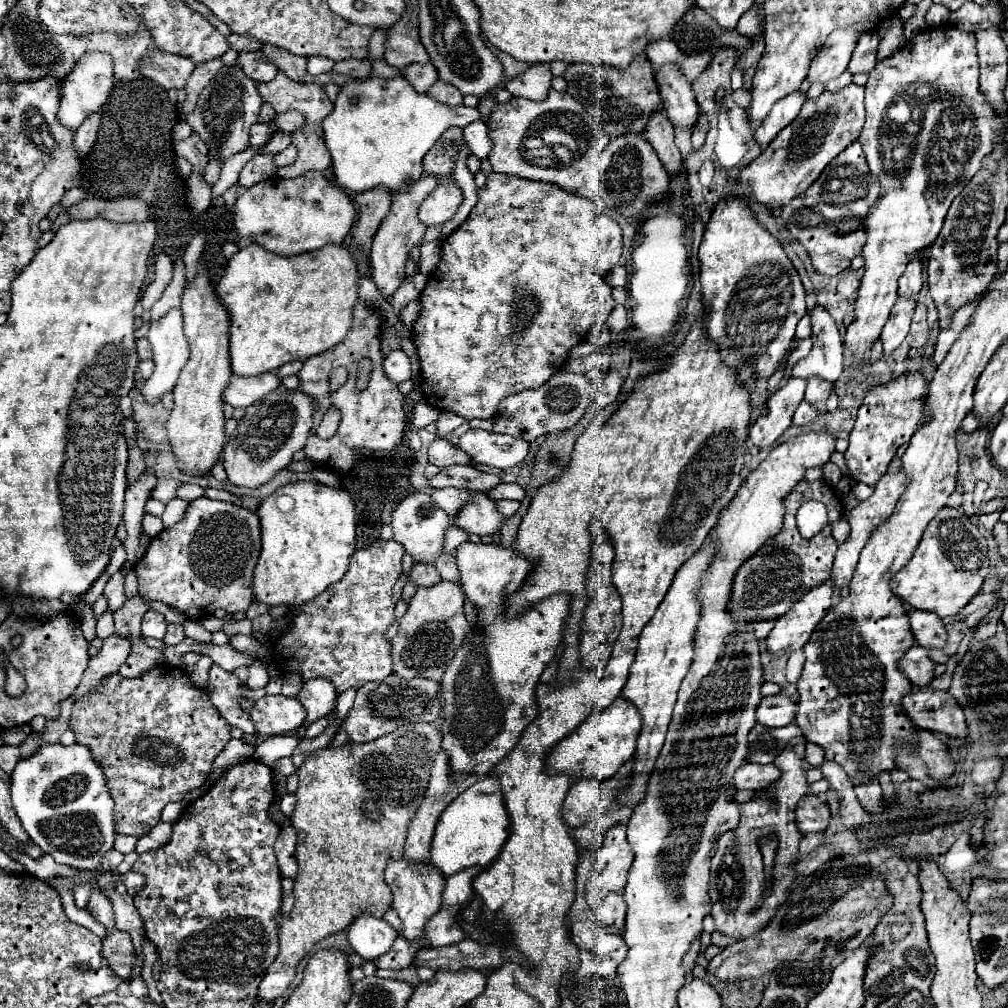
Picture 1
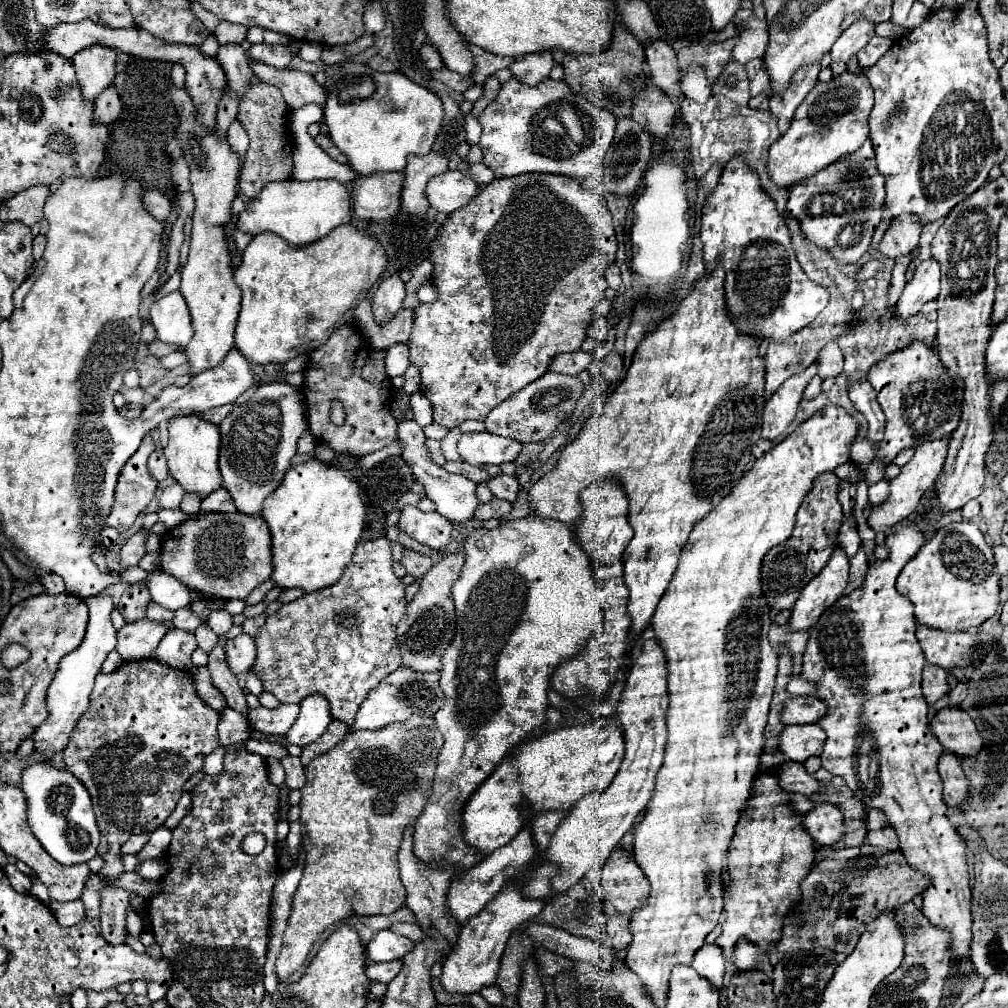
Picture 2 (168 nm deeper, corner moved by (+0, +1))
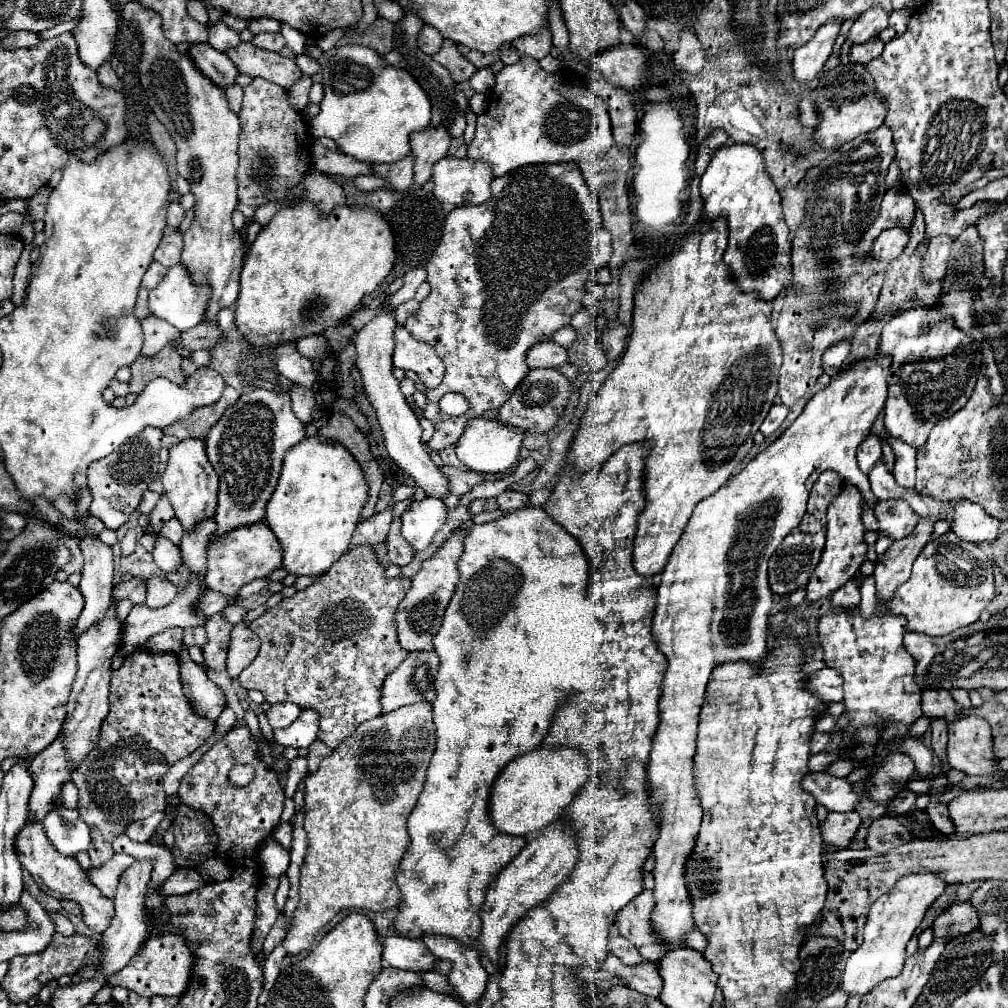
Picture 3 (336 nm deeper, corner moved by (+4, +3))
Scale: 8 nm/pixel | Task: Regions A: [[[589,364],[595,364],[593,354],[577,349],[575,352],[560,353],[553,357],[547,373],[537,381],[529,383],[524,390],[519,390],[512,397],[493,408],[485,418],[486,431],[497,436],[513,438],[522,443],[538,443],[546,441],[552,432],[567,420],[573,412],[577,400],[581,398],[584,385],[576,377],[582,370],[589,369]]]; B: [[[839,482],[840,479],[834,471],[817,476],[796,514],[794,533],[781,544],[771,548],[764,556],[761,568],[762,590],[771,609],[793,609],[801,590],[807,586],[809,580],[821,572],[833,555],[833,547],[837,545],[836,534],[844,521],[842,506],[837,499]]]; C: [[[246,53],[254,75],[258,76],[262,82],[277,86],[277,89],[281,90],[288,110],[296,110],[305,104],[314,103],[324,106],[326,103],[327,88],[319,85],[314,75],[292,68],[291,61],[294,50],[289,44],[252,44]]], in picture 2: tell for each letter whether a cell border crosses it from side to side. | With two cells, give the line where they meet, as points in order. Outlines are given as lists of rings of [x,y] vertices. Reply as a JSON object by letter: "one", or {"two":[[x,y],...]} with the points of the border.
{"A":{"two":[[548,371],[557,371],[575,376]]},"B":"one","C":{"two":[[250,60],[262,61],[277,68],[290,66]]}}

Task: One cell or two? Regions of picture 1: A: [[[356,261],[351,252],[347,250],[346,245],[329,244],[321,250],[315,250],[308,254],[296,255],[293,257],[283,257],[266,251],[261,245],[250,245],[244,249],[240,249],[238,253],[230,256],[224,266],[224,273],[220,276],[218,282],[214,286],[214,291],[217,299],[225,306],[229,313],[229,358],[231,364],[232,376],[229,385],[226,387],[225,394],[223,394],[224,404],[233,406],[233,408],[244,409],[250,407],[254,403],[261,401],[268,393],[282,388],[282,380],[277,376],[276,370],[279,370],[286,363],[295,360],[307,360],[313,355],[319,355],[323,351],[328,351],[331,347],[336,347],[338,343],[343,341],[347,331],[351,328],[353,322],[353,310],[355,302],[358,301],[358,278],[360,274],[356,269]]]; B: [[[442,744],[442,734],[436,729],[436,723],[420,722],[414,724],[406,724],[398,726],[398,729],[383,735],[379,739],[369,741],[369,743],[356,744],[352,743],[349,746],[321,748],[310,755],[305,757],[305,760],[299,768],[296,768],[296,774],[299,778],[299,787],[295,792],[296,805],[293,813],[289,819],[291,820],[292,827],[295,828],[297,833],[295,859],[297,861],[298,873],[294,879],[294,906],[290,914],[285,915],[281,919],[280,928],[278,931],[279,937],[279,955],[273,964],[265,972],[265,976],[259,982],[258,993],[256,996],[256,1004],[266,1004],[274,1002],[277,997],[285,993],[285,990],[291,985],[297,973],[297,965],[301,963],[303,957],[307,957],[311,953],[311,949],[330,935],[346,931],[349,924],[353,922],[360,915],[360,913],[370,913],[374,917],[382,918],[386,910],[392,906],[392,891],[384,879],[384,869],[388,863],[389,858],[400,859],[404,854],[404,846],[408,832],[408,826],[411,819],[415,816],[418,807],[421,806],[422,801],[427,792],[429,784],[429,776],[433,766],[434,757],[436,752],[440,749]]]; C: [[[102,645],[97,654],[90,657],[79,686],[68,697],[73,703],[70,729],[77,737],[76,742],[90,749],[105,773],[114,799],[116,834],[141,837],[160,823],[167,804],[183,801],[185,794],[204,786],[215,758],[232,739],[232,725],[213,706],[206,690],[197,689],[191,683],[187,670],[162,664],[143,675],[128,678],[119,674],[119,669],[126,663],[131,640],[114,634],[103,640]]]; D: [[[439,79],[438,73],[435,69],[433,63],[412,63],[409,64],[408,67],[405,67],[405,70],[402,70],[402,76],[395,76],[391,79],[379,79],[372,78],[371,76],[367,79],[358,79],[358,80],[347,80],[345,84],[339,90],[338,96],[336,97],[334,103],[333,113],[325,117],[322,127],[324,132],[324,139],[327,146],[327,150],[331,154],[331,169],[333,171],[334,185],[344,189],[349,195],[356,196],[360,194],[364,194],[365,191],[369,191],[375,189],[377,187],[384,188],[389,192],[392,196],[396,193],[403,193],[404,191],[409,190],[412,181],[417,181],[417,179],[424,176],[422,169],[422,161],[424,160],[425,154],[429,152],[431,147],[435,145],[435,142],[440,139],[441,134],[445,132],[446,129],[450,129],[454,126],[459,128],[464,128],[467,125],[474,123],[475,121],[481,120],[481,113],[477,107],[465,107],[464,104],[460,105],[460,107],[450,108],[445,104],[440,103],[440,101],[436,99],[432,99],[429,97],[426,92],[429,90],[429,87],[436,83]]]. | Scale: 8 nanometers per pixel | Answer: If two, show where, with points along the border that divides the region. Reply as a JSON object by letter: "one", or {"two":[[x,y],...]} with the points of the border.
{"A":{"two":[[275,372],[270,371],[248,376],[232,374]]},"B":"one","C":{"two":[[118,674],[105,677],[94,691],[73,703]]},"D":{"two":[[401,76],[418,92],[425,94]]}}

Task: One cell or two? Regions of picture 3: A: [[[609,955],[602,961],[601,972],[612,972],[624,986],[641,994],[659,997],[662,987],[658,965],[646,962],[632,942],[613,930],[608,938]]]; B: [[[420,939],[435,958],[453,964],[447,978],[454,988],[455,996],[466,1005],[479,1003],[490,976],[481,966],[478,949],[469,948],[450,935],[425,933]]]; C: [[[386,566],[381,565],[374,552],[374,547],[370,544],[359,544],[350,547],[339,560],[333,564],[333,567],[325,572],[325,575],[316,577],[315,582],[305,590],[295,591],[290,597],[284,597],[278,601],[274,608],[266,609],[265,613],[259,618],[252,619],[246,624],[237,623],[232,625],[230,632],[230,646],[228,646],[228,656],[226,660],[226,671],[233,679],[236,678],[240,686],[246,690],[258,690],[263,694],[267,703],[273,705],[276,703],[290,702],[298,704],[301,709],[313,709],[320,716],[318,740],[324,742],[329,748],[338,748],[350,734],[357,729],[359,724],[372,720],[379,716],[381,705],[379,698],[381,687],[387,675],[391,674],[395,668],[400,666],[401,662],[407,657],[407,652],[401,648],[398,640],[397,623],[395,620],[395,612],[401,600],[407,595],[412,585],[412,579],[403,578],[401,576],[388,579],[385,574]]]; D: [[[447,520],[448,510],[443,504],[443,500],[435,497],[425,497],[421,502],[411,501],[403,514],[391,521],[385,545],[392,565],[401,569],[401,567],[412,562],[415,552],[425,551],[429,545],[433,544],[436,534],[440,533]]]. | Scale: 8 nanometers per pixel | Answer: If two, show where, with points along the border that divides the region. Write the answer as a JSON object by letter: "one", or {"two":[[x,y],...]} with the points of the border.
{"A":{"two":[[609,951],[629,965],[643,960]]},"B":"one","C":{"two":[[248,625],[250,631],[258,639],[259,647],[256,656],[238,674],[236,679]]},"D":{"two":[[400,517],[400,534],[416,551]]}}

